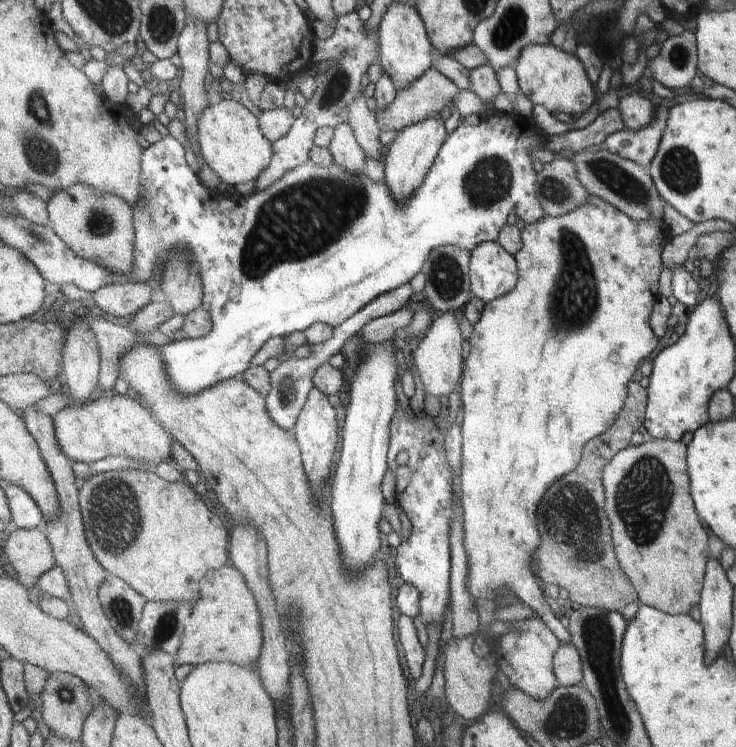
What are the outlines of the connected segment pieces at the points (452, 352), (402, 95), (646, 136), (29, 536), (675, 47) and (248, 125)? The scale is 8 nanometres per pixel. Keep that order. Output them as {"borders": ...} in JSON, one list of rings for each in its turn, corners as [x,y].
{"borders":[[[[451,312],[441,313],[437,316],[425,336],[419,340],[420,345],[414,351],[414,364],[422,379],[425,393],[447,397],[462,381],[465,361],[463,360],[461,344],[465,338],[463,338],[461,328],[457,323],[459,315],[460,312]]],[[[431,67],[417,82],[413,82],[407,90],[398,90],[395,102],[387,110],[378,110],[376,118],[378,119],[381,130],[401,130],[408,126],[413,126],[417,122],[423,122],[427,118],[435,116],[446,116],[447,112],[453,108],[453,100],[461,89],[444,76],[435,67]]],[[[655,106],[654,108],[655,118],[651,120],[651,126],[645,126],[637,132],[625,129],[621,132],[613,132],[611,136],[600,141],[598,146],[607,152],[635,162],[641,170],[647,171],[651,159],[655,156],[668,112],[665,106]]],[[[42,527],[14,530],[4,542],[3,554],[4,560],[9,562],[17,573],[31,576],[31,578],[41,578],[57,566],[53,546]]],[[[685,28],[683,35],[667,37],[657,56],[646,62],[646,68],[659,84],[673,90],[683,88],[699,75],[696,60],[695,36]]],[[[236,98],[216,100],[197,122],[199,143],[205,163],[233,187],[244,182],[257,180],[269,168],[274,154],[274,144],[263,134],[260,117],[247,110]]]]}

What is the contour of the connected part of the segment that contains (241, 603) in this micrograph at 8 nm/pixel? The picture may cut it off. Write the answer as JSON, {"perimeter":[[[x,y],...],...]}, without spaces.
{"perimeter":[[[230,563],[221,570],[209,570],[209,574],[203,576],[201,596],[194,606],[194,612],[197,614],[190,619],[183,634],[181,648],[174,657],[176,667],[210,662],[230,662],[239,666],[249,666],[256,664],[262,656],[265,637],[261,609],[250,586],[247,586],[246,578],[235,565]]]}

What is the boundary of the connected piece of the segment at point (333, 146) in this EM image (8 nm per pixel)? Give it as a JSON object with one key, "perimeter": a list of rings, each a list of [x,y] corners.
{"perimeter":[[[350,123],[339,124],[334,128],[335,136],[329,145],[329,150],[334,156],[334,163],[343,167],[343,170],[359,176],[365,174],[365,151],[361,148],[355,131]]]}

